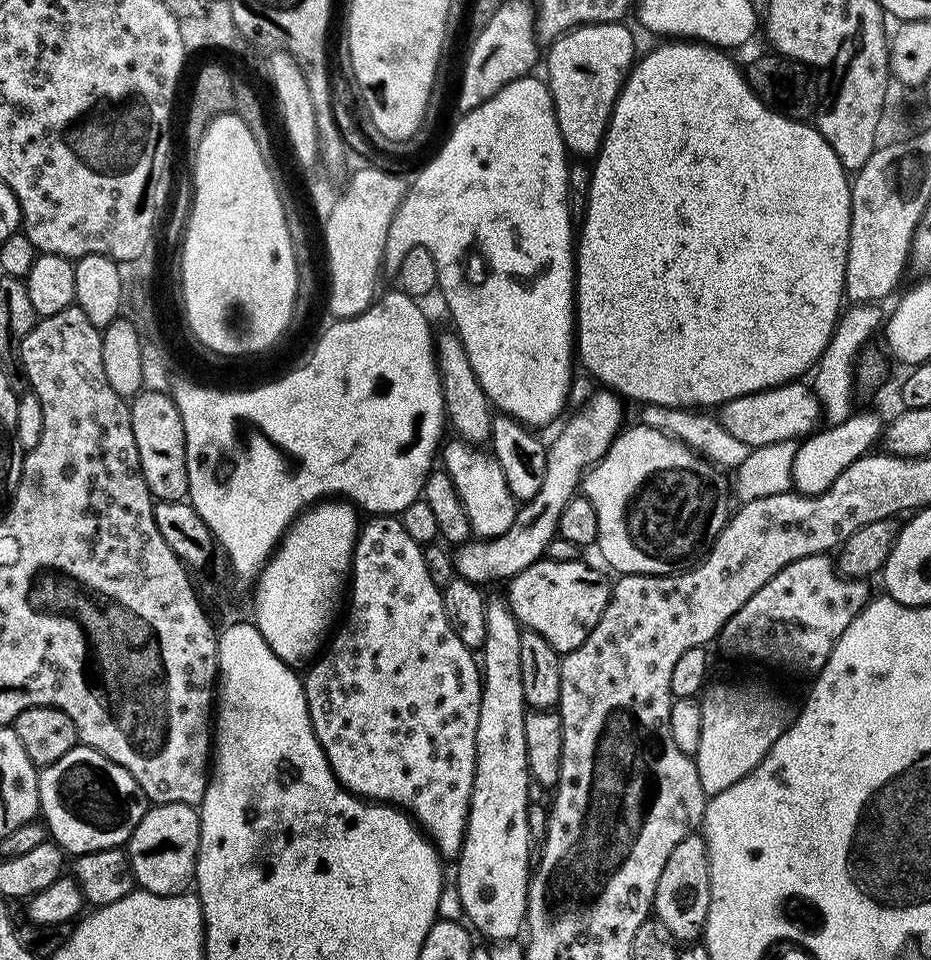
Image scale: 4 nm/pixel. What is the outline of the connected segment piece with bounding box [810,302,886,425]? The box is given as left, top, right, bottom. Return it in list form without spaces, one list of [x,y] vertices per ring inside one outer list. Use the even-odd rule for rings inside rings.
[[[872,302],[855,303],[847,307],[841,313],[831,340],[820,355],[820,360],[813,371],[814,380],[811,380],[810,386],[829,425],[844,422],[854,411],[852,390],[856,388],[855,363],[867,345],[865,343],[875,331],[876,333],[879,331],[885,321],[885,309],[882,310],[880,307],[882,306],[879,303]]]

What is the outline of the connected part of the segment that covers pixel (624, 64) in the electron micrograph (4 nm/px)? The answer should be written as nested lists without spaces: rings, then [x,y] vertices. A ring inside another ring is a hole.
[[[582,24],[559,36],[547,49],[546,83],[552,91],[562,142],[573,157],[592,158],[600,151],[624,80],[634,67],[636,40],[626,25]]]

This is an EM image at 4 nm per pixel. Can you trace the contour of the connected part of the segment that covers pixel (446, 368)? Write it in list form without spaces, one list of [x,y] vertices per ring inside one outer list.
[[[454,330],[447,331],[437,331],[434,336],[447,427],[451,431],[453,428],[456,431],[453,433],[466,444],[487,445],[492,438],[493,406],[486,398],[486,390],[482,390],[482,382],[478,382],[478,374],[474,374],[474,366],[470,366],[470,358],[466,354],[466,346],[462,346],[460,335]]]

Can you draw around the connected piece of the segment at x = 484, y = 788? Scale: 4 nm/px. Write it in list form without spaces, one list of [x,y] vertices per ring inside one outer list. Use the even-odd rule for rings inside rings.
[[[507,599],[488,600],[486,606],[486,642],[479,653],[482,665],[480,685],[480,705],[478,706],[478,738],[476,739],[476,765],[474,766],[474,786],[468,825],[464,835],[464,845],[455,861],[456,880],[454,887],[460,895],[463,915],[467,923],[477,933],[489,936],[492,942],[512,942],[521,935],[528,915],[528,882],[530,879],[530,860],[528,864],[528,844],[530,845],[527,810],[528,797],[528,759],[526,758],[526,714],[529,709],[522,694],[522,629],[514,614],[508,608]]]

